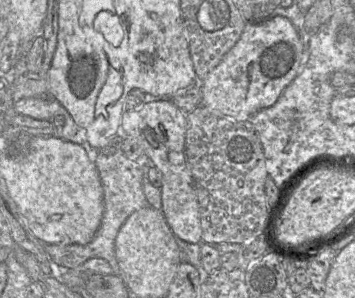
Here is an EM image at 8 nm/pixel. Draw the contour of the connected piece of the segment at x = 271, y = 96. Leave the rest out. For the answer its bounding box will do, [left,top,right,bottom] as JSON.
[198,16,303,122]

